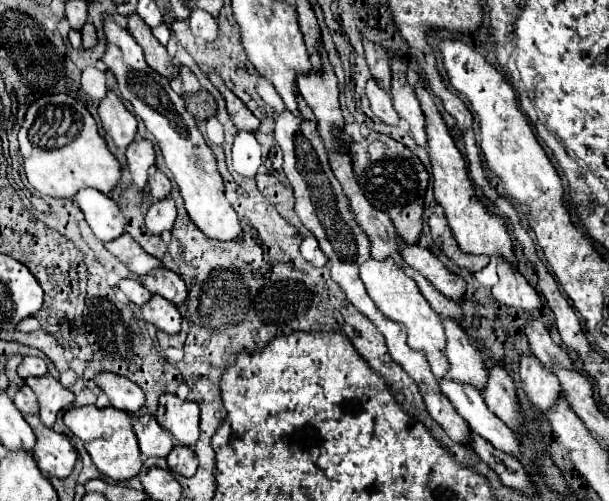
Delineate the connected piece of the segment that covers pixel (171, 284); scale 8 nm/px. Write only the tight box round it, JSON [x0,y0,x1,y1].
[142,267,188,305]

